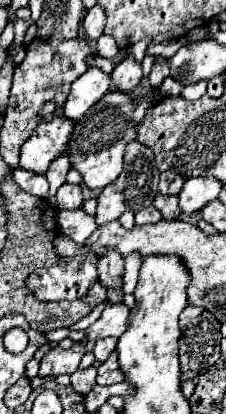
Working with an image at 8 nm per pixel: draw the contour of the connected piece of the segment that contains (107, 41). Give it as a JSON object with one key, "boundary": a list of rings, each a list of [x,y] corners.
{"boundary":[[[100,36],[96,42],[96,48],[98,48],[98,56],[102,56],[102,58],[114,58],[120,52],[118,44],[110,36]]]}

